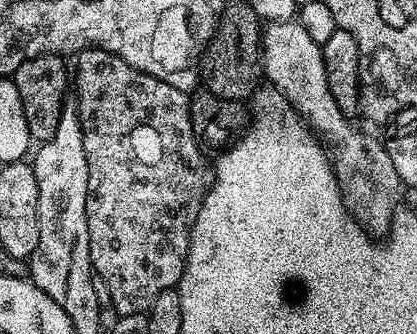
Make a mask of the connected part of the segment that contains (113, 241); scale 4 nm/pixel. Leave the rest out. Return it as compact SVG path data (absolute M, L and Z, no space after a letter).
M84 49L76 54L77 61L77 94L75 100L78 109L78 119L82 121L83 147L86 151L89 178L87 179L86 219L87 235L90 236L90 263L92 272L107 283L110 291L111 307L119 317L148 314L149 308L163 295L163 291L176 289L181 284L181 276L185 270L185 260L189 254L189 240L197 217L202 216L205 202L210 196L209 188L213 185L213 169L209 166L206 150L197 146L195 135L191 131L191 115L189 114L189 97L180 93L171 83L163 83L163 79L155 79L135 67L131 67L115 54L102 49Z

